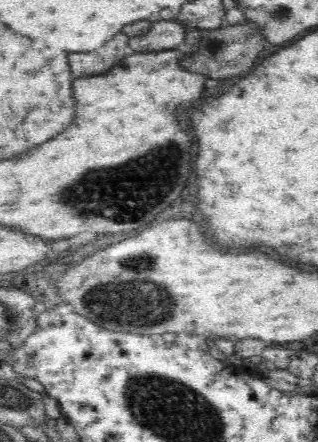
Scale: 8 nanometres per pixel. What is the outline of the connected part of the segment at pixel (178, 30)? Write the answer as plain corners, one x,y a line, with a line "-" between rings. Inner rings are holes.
173,20
155,22
147,34
131,38
131,48
137,52
171,50
183,42
185,31
185,26

